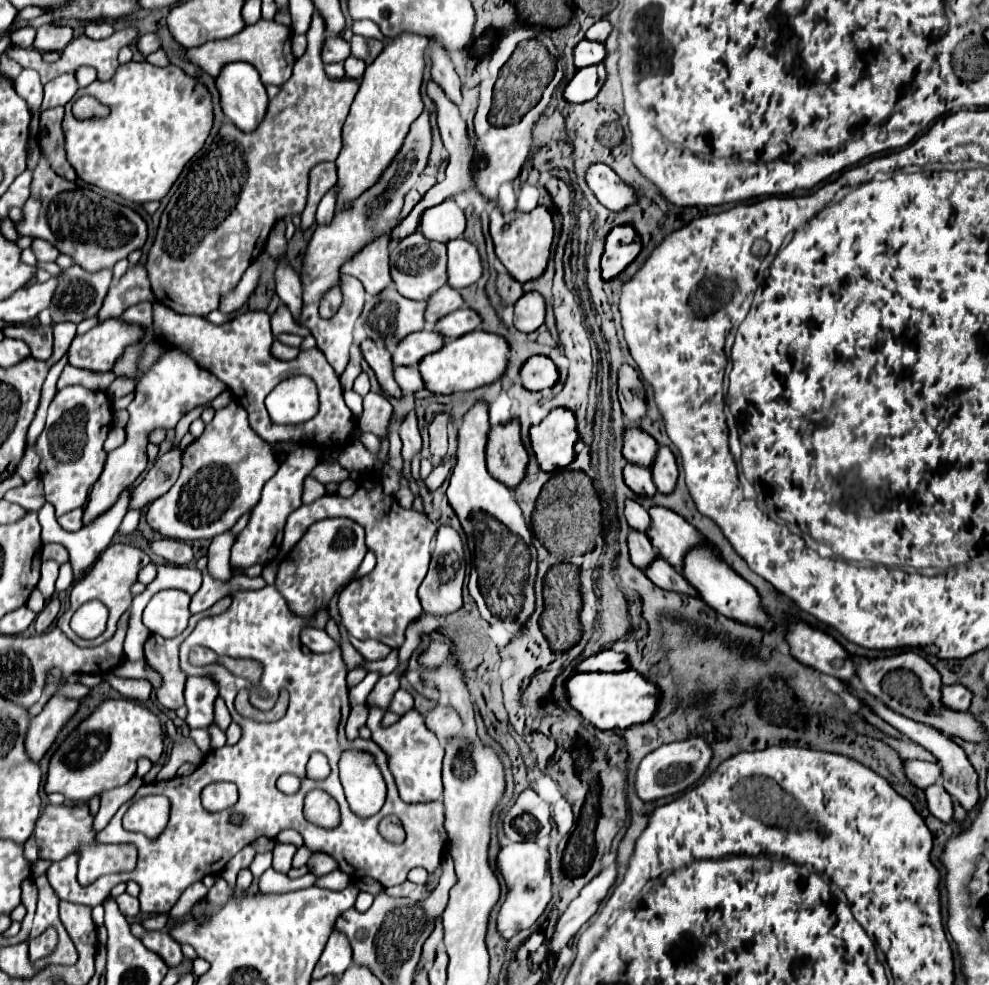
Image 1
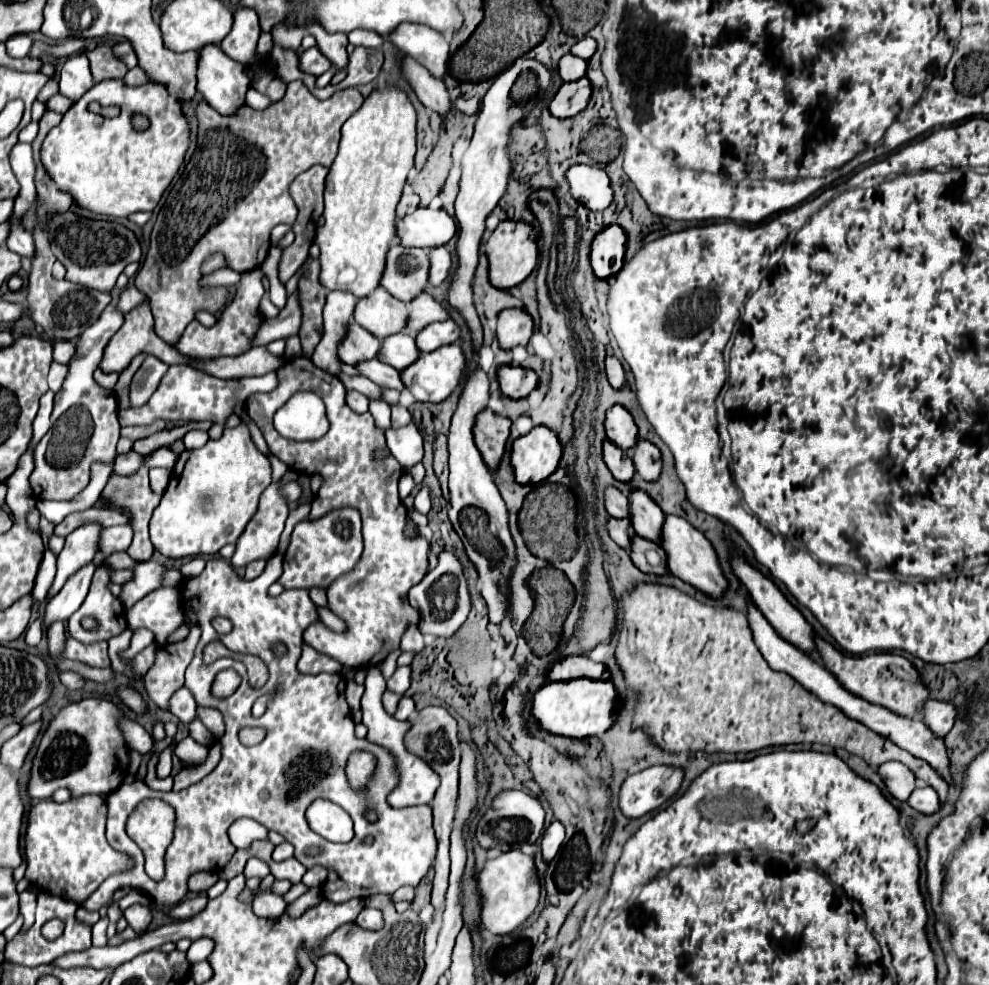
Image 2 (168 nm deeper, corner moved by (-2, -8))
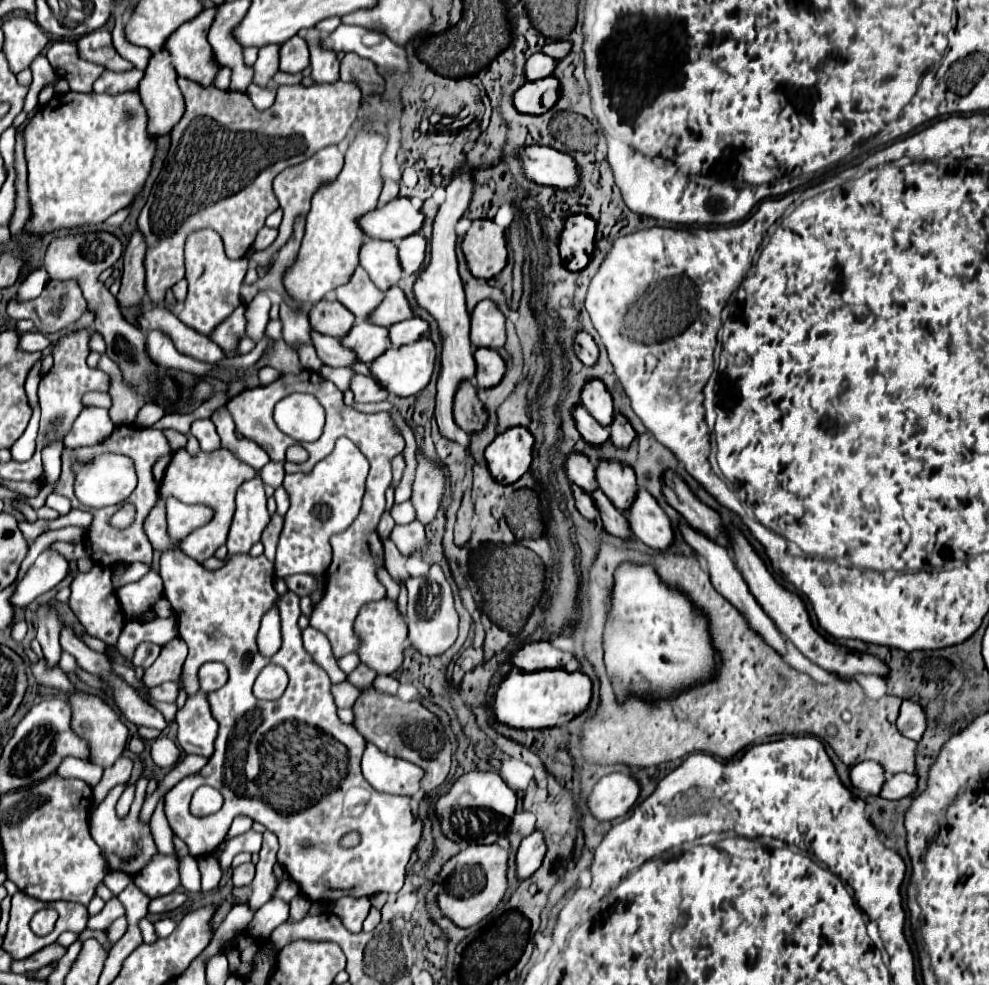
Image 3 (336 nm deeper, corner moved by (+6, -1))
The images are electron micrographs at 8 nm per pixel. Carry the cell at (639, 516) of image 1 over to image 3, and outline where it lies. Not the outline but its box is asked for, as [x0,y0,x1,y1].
[566,454,598,494]

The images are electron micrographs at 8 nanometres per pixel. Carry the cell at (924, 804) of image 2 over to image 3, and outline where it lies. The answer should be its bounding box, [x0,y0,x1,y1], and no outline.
[880,774,918,800]

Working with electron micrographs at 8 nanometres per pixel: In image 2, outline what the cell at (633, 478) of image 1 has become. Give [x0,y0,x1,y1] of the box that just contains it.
[602,441,634,481]

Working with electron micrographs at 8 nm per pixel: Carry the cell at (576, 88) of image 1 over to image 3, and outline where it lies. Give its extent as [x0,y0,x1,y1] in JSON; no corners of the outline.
[514,76,560,114]

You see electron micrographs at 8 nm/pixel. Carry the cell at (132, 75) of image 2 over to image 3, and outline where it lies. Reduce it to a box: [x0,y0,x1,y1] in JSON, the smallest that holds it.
[94,68,142,94]

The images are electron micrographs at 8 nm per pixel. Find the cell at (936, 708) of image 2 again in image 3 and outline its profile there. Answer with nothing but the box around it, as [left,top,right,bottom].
[898,700,926,740]

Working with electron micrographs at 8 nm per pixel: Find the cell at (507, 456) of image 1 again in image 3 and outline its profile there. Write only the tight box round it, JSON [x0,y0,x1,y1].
[454,382,488,434]

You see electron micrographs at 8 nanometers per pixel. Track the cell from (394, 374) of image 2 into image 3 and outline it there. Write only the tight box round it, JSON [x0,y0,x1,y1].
[312,332,358,368]

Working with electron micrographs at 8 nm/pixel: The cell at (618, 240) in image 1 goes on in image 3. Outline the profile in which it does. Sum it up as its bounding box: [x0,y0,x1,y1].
[560,214,598,272]

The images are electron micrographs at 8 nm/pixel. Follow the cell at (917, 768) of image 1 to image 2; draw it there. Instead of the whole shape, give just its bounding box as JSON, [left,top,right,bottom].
[878,761,916,801]

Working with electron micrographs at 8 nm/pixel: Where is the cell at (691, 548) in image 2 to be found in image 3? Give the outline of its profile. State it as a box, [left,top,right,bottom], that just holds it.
[626,488,676,550]

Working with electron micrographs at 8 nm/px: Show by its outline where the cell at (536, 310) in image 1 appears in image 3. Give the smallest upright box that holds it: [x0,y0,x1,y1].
[470,300,506,350]

